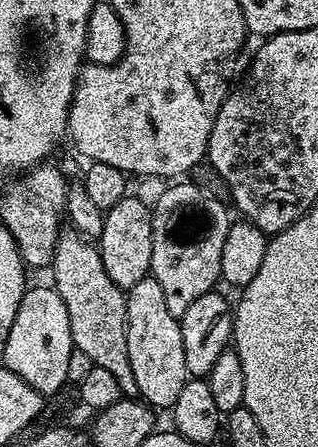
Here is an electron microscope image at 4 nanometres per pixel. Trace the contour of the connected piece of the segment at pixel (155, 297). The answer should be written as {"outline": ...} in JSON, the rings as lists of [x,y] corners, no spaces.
{"outline":[[[151,277],[127,288],[128,300],[128,352],[134,381],[138,381],[139,398],[153,409],[171,409],[182,393],[182,385],[189,381],[186,369],[186,353],[182,349],[180,320],[166,309],[166,297],[162,285]]]}

